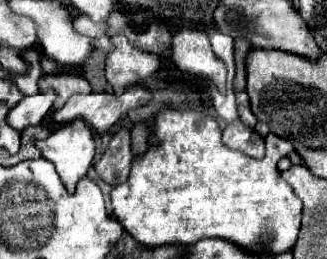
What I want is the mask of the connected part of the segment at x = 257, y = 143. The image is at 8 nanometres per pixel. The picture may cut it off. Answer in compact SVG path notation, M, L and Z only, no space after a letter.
M235 121L223 129L223 143L229 149L241 151L249 157L263 157L265 155L263 137L257 135L253 129L245 127L241 121Z

